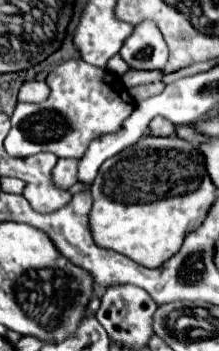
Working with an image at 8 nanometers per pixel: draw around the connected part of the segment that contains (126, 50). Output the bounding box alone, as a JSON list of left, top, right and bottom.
[119,19,167,69]

